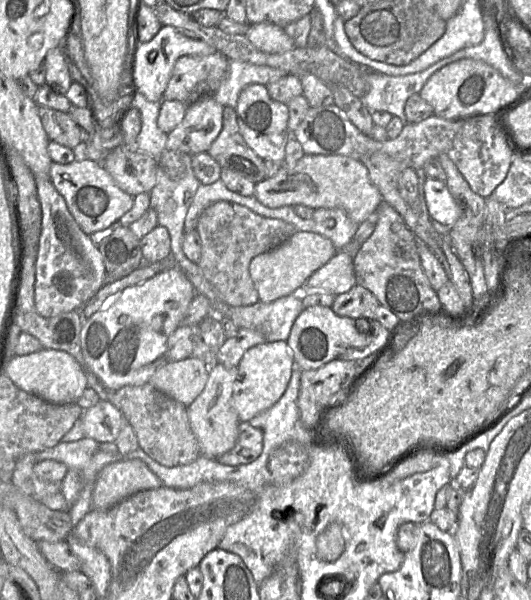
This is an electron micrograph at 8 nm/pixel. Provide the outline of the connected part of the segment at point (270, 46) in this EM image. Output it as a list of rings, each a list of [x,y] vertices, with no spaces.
[[[270,22],[249,25],[246,37],[264,53],[279,54],[295,48],[294,41],[284,28]]]

